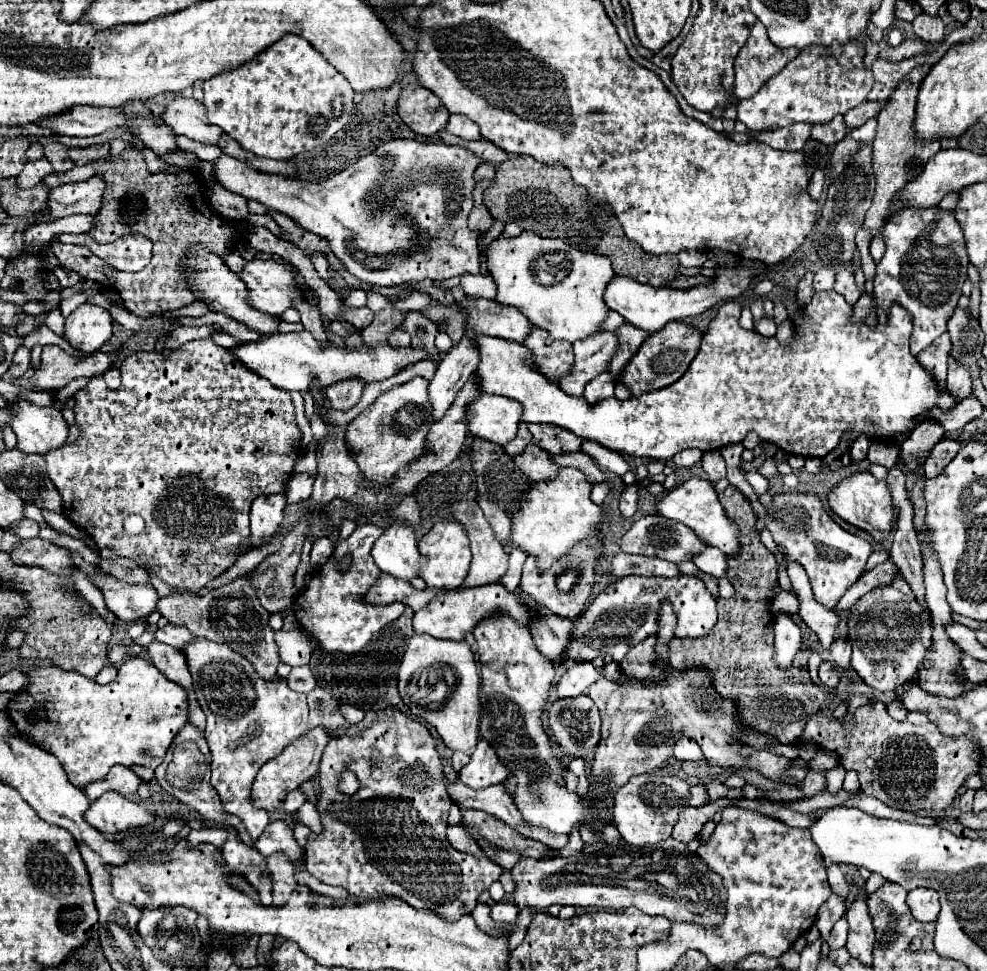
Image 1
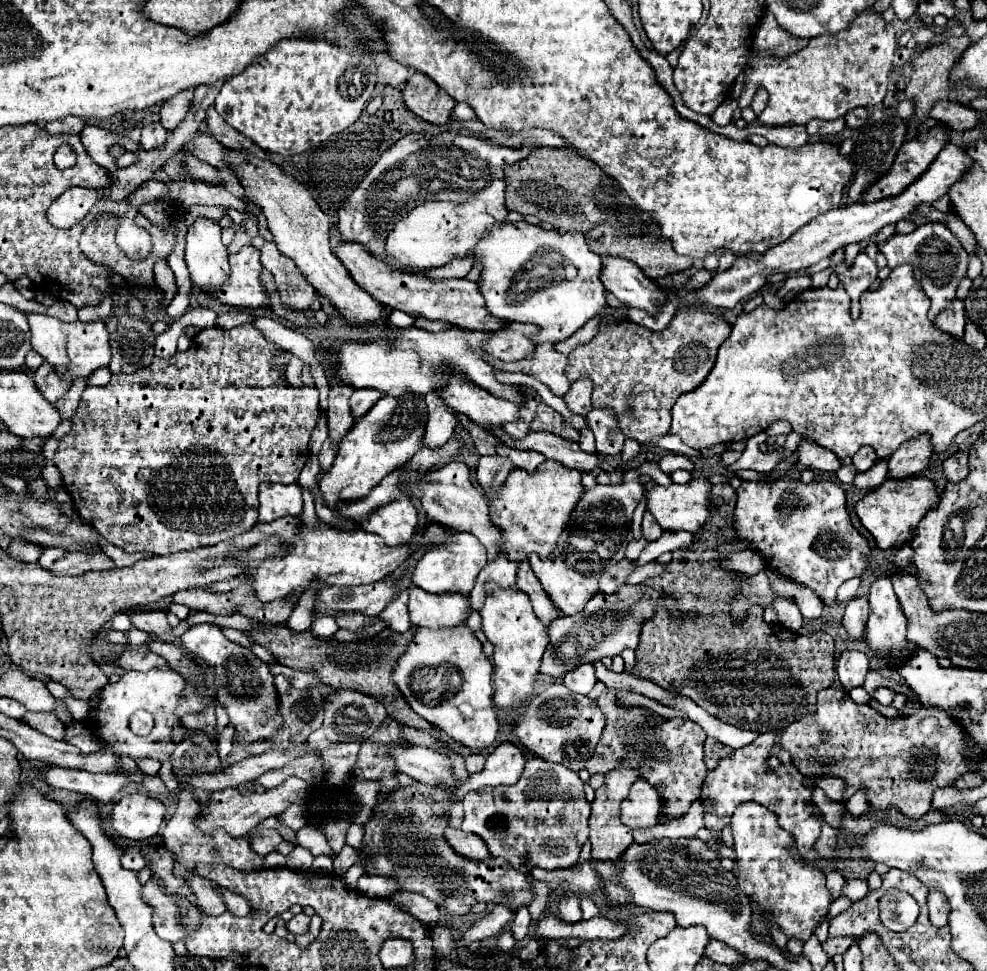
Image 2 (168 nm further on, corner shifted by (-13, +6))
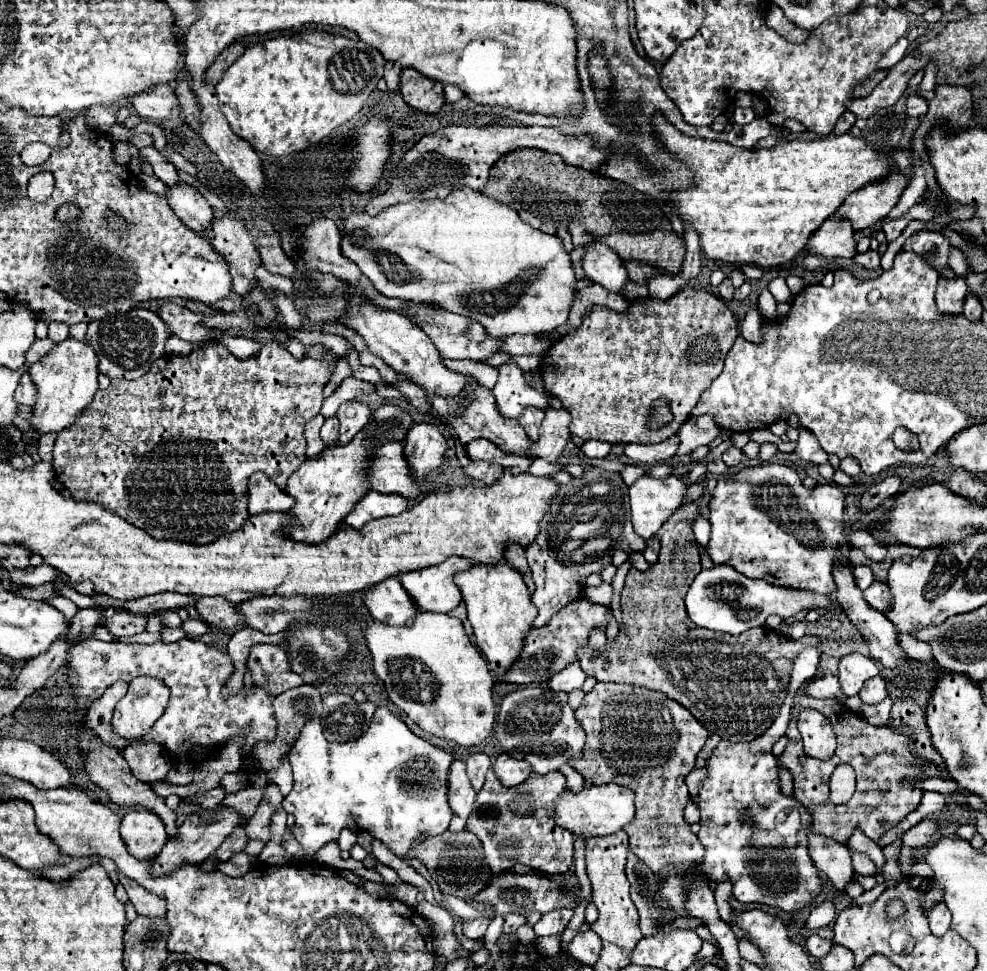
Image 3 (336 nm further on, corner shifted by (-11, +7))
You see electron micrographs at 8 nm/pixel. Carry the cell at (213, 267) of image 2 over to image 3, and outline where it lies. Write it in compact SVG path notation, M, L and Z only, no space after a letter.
M186 182L172 186L168 192L168 204L192 232L208 240L208 232L212 230L214 222L214 210L194 186Z

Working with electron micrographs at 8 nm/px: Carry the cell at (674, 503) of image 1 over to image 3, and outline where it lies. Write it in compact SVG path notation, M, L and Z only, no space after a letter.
M642 476L630 486L630 508L634 532L642 538L654 536L662 524L678 510L678 502L686 500L688 486L678 476L652 478Z

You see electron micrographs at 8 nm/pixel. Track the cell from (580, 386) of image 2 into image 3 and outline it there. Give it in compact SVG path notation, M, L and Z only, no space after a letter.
M548 406L540 428L540 438L534 442L530 450L530 458L540 456L548 462L556 462L570 442L570 422L572 422L572 414L568 408Z

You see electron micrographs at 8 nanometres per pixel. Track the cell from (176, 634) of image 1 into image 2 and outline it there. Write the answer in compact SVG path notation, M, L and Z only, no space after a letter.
M138 611L130 615L130 623L146 633L168 633L170 625L166 623L166 615L164 611Z

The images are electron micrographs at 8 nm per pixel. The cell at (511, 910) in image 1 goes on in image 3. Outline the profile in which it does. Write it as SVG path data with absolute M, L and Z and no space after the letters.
M482 916L482 918L474 918L464 926L464 936L466 938L484 938L484 932L488 928L488 924L492 922L492 918Z

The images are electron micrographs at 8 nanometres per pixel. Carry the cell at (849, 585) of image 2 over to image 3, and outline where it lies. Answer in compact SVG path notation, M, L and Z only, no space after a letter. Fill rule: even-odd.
M718 564L710 570L702 570L694 582L690 584L688 596L688 616L694 624L700 628L710 628L726 634L740 634L754 626L764 626L764 620L770 614L780 616L782 620L794 618L802 610L828 610L830 608L830 596L810 592L810 590L796 590L796 588L782 588L774 584L766 584L766 580L752 580L740 572L736 572L732 566ZM724 586L732 588L732 594L724 596ZM740 612L748 614L748 620L740 618Z

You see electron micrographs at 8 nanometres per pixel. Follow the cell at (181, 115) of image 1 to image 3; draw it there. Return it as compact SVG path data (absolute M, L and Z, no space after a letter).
M160 84L154 88L154 92L144 92L142 96L132 100L136 112L142 118L178 118L180 116L180 104L174 88L170 84Z

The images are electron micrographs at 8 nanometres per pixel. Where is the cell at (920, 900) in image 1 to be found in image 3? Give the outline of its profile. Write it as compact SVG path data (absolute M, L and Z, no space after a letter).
M938 902L928 910L928 920L930 920L932 934L934 936L944 936L950 928L950 910L946 908L944 902Z

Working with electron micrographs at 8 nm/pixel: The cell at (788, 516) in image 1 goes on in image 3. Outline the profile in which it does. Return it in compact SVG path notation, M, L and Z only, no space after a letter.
M762 462L758 466L730 474L730 478L720 476L718 486L712 490L708 508L712 534L706 552L716 564L728 564L740 574L764 578L774 586L804 588L820 594L832 594L838 590L834 580L836 556L840 556L846 564L852 548L848 542L848 528L844 524L844 492L838 484L818 484L808 490L792 468L784 464Z

